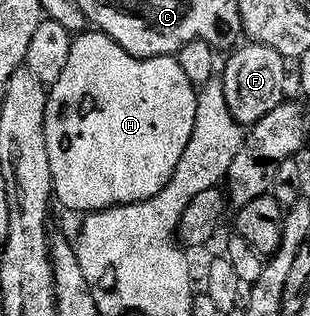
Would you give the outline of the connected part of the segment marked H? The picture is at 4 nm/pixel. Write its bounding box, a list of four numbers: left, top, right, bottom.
[44,32,198,212]

